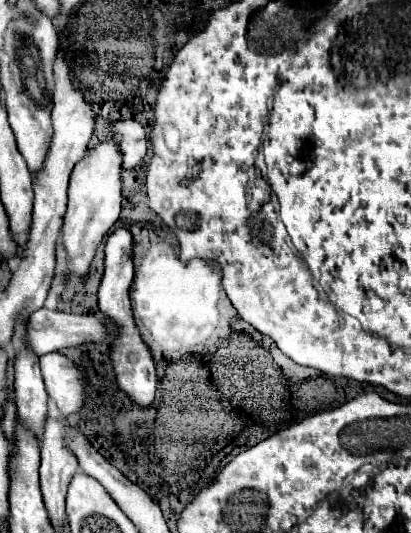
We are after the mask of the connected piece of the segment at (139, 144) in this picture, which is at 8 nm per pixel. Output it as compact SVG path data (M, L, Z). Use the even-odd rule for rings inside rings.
M119 120L113 124L115 136L119 136L119 148L123 150L123 168L135 168L147 154L147 134L137 120Z

